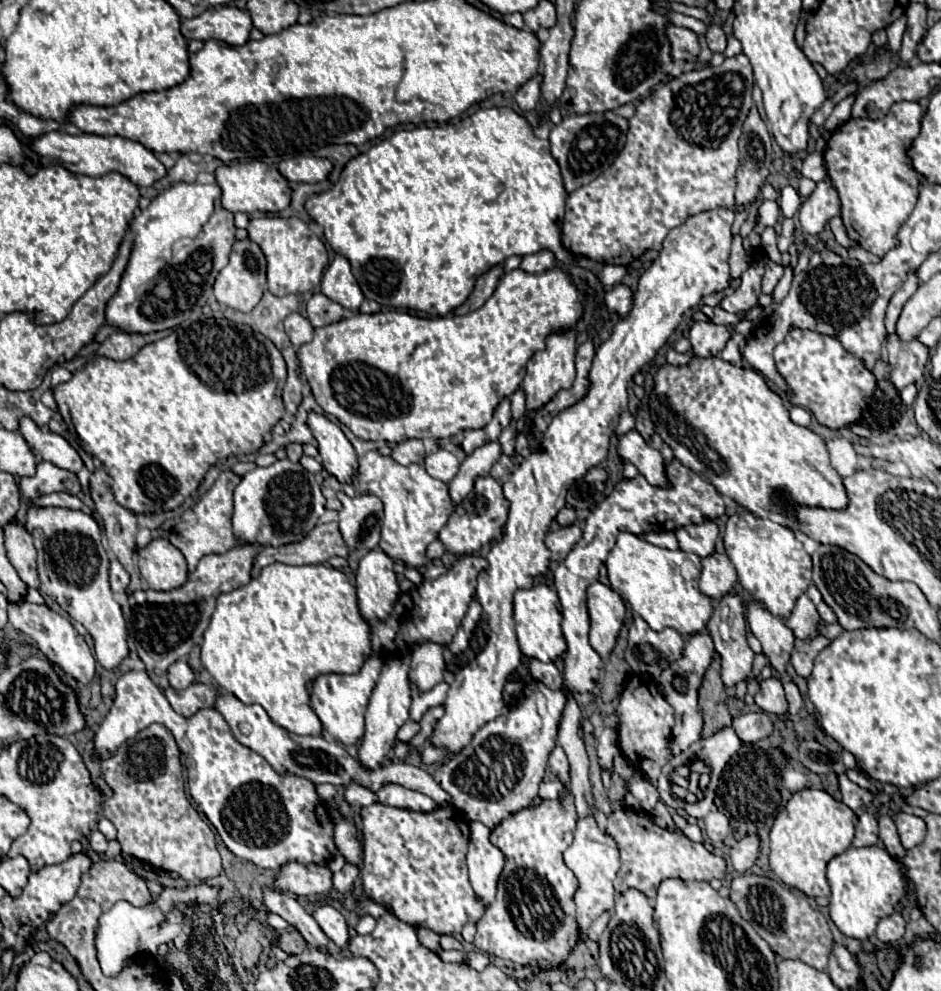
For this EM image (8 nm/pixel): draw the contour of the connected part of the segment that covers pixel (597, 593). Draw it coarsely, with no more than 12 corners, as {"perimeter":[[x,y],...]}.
{"perimeter":[[588,587],[590,645],[602,659],[616,647],[626,613],[614,589]]}

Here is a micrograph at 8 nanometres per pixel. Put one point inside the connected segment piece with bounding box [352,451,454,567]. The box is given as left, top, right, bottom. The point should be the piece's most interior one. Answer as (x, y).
(416, 506)

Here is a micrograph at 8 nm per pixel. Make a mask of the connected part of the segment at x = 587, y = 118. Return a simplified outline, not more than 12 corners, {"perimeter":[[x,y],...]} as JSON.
{"perimeter":[[616,111],[568,115],[550,131],[566,191],[602,175],[624,149]]}

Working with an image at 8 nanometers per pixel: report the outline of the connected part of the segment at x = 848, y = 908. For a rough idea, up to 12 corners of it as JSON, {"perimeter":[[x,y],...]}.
{"perimeter":[[850,847],[828,863],[830,917],[874,935],[904,895],[886,849]]}

